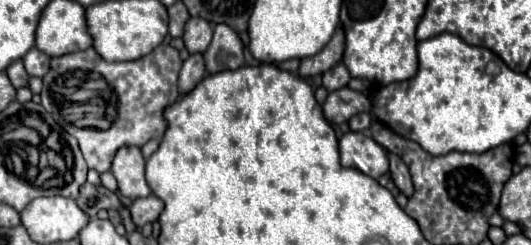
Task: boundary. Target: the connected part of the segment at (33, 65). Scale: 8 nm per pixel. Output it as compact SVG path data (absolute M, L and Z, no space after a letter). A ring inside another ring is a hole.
M32 48L32 50L22 58L22 62L24 62L24 68L26 68L28 76L40 76L40 78L42 78L42 76L48 72L48 68L50 68L50 56L42 54L42 52L36 50L36 48Z

